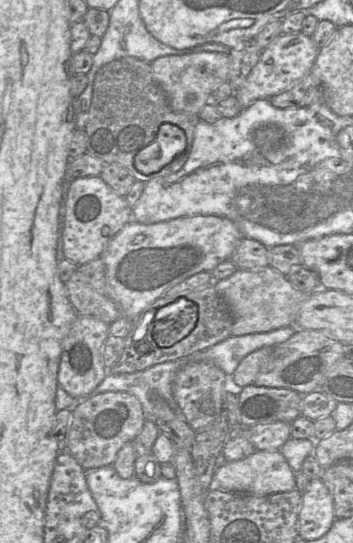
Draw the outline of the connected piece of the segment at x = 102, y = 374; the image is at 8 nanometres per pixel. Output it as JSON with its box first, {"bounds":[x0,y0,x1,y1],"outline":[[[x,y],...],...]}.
{"bounds":[58,315,110,398],"outline":[[[79,315],[63,340],[58,384],[73,398],[91,396],[108,375],[103,361],[103,347],[110,336],[109,325],[98,318]]]}

